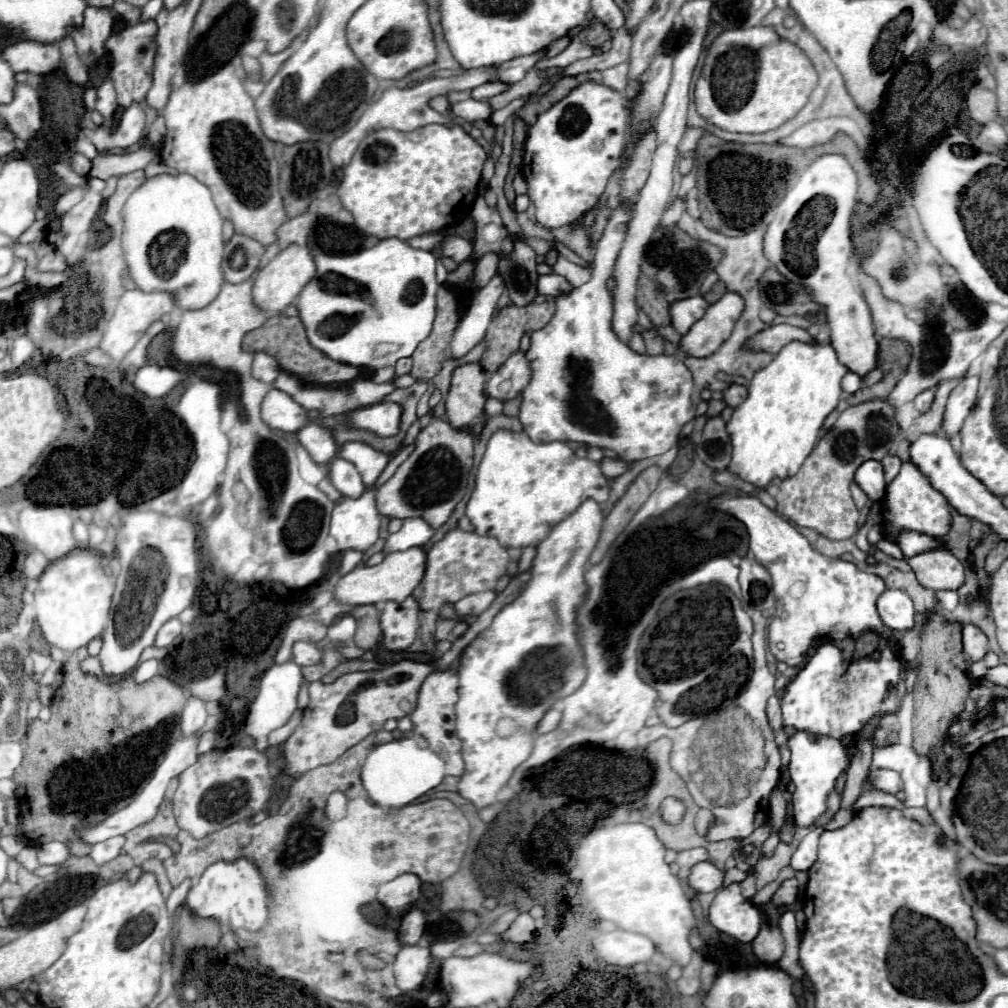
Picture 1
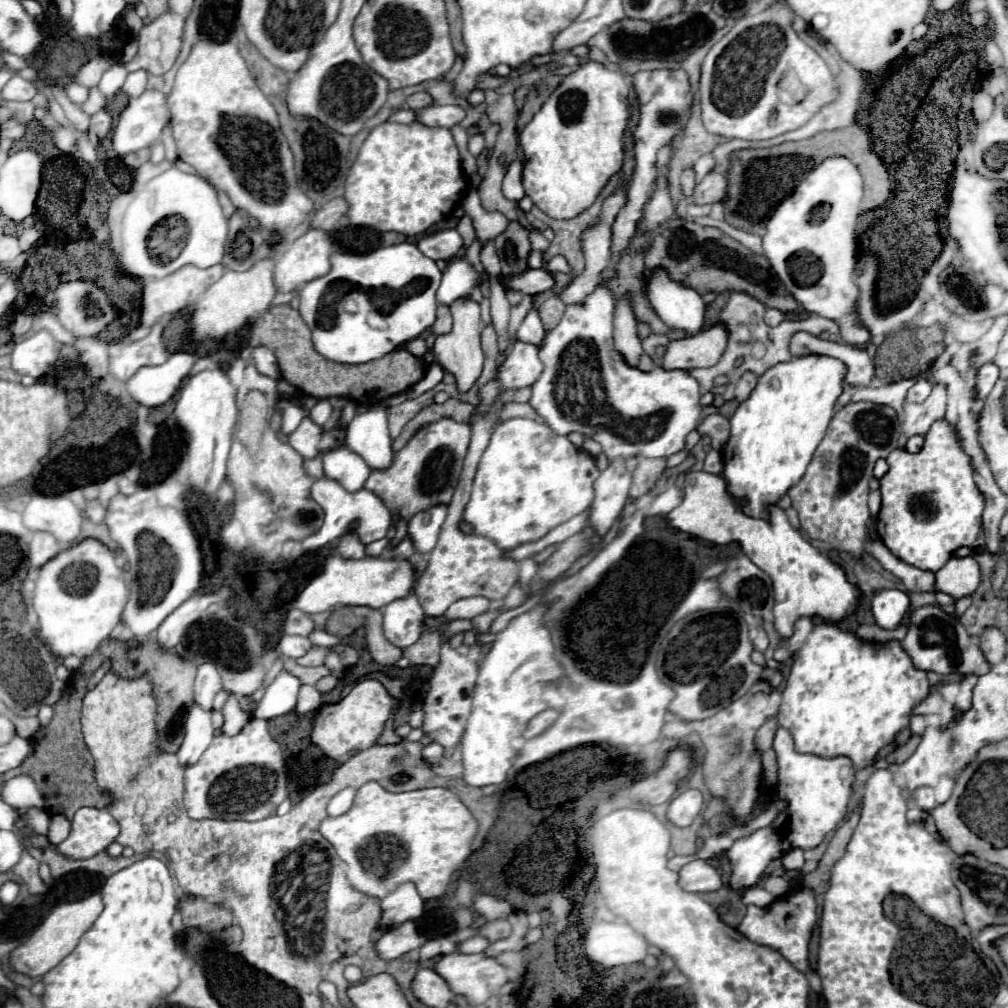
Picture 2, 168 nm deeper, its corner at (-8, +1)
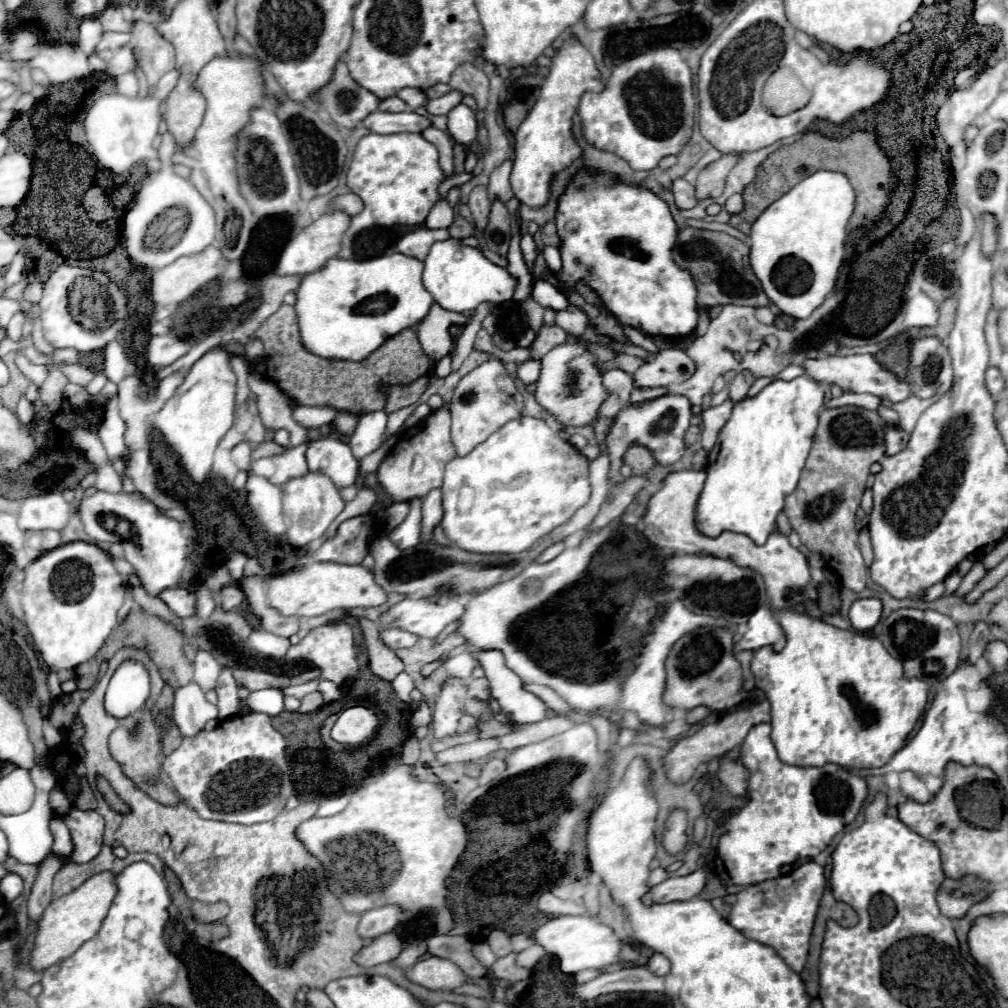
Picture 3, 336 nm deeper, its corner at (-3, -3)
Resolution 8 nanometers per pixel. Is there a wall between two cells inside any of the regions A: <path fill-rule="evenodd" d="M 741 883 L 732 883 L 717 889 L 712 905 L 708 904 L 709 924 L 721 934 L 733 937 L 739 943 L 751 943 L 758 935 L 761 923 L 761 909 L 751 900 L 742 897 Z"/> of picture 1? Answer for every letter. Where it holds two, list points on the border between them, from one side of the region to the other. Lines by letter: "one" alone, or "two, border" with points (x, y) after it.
A: one

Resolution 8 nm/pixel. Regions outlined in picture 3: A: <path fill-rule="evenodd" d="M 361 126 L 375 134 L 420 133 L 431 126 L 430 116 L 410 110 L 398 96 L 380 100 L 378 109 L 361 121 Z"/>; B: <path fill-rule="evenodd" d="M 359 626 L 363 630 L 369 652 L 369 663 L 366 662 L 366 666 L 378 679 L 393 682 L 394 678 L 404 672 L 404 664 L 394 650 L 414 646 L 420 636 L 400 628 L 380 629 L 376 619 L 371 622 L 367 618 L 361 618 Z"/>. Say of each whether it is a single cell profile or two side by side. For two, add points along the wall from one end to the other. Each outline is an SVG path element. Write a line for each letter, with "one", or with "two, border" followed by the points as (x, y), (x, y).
A: two, border (377, 109), (393, 112), (409, 109)
B: two, border (380, 629), (380, 639), (393, 650)

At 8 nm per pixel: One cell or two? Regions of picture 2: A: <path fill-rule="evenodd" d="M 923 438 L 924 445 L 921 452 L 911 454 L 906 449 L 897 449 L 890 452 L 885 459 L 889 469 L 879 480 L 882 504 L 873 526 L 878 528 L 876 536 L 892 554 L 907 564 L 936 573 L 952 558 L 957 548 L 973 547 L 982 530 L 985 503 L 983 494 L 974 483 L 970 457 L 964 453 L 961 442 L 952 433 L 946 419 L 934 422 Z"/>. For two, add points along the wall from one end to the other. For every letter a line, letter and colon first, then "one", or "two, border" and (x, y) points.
A: one

